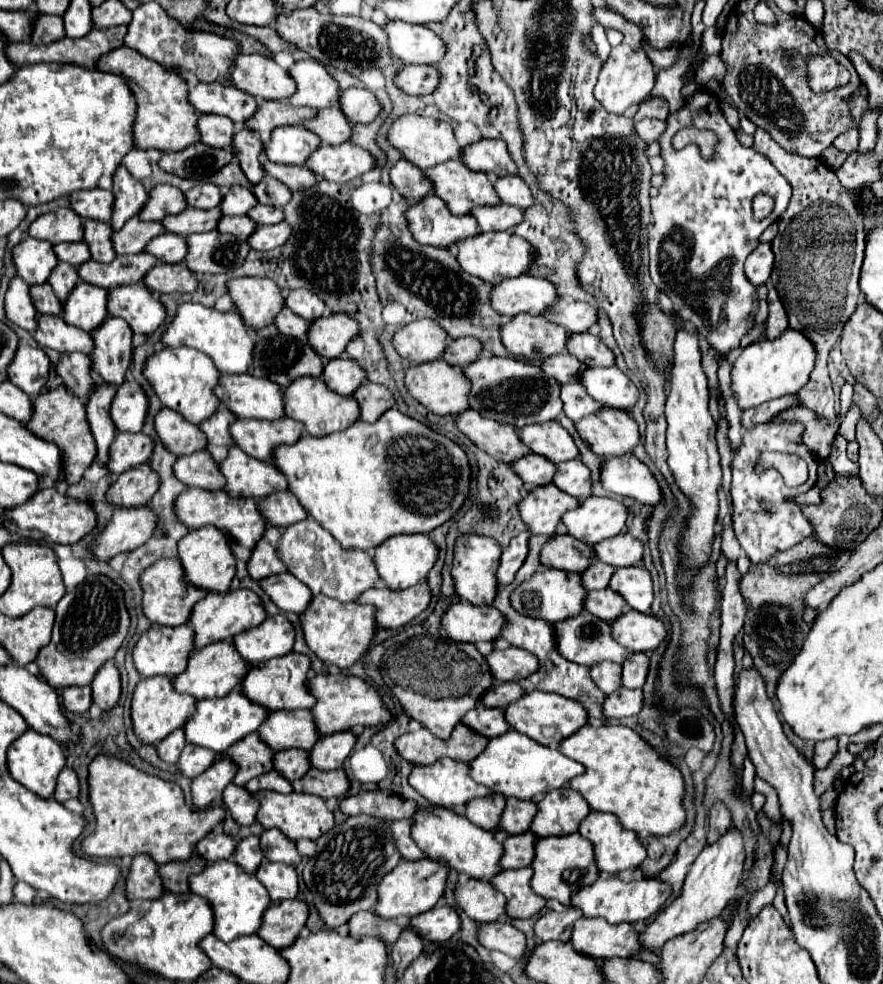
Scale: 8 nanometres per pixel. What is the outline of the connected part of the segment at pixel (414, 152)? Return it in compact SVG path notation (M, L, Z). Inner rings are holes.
M414 114L402 116L392 124L388 138L390 138L392 146L396 146L404 154L404 158L410 160L412 164L416 164L420 170L428 170L440 162L448 162L448 160L462 156L462 148L458 146L456 138L454 138L452 126L448 122L436 120L436 118L424 118L424 116L414 116Z

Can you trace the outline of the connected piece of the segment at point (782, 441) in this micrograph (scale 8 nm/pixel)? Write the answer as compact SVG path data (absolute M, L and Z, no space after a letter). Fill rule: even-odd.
M770 420L770 422L744 430L742 444L734 450L732 464L730 464L732 468L730 494L732 494L732 506L734 506L732 526L734 526L734 534L740 546L744 548L750 562L756 566L766 564L778 552L790 550L792 546L800 544L806 536L812 534L812 522L802 514L800 504L792 500L792 496L802 494L810 490L812 486L816 486L816 460L812 452L802 444L802 432L804 432L802 422ZM766 450L790 452L790 454L798 454L800 458L804 458L810 470L808 480L798 488L788 488L784 486L784 480L776 468L764 468L762 472L758 472L756 468L758 468L760 454Z

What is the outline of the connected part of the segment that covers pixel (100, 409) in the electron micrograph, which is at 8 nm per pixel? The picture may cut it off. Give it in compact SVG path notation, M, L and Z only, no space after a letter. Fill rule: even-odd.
M102 382L102 384L98 384L94 388L94 392L90 394L90 402L86 406L88 422L90 422L90 428L92 428L96 446L98 446L96 462L100 466L108 464L108 460L110 460L108 458L108 448L110 448L112 440L118 434L118 430L116 430L116 426L114 426L114 422L110 418L110 404L112 404L114 392L116 392L116 386Z

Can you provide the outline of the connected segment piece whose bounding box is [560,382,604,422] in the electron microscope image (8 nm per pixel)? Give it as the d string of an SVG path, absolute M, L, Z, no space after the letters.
M580 382L564 384L560 398L564 402L564 414L574 422L578 422L590 414L596 414L598 410L604 408L600 402L590 398L590 394L584 390L584 386Z

